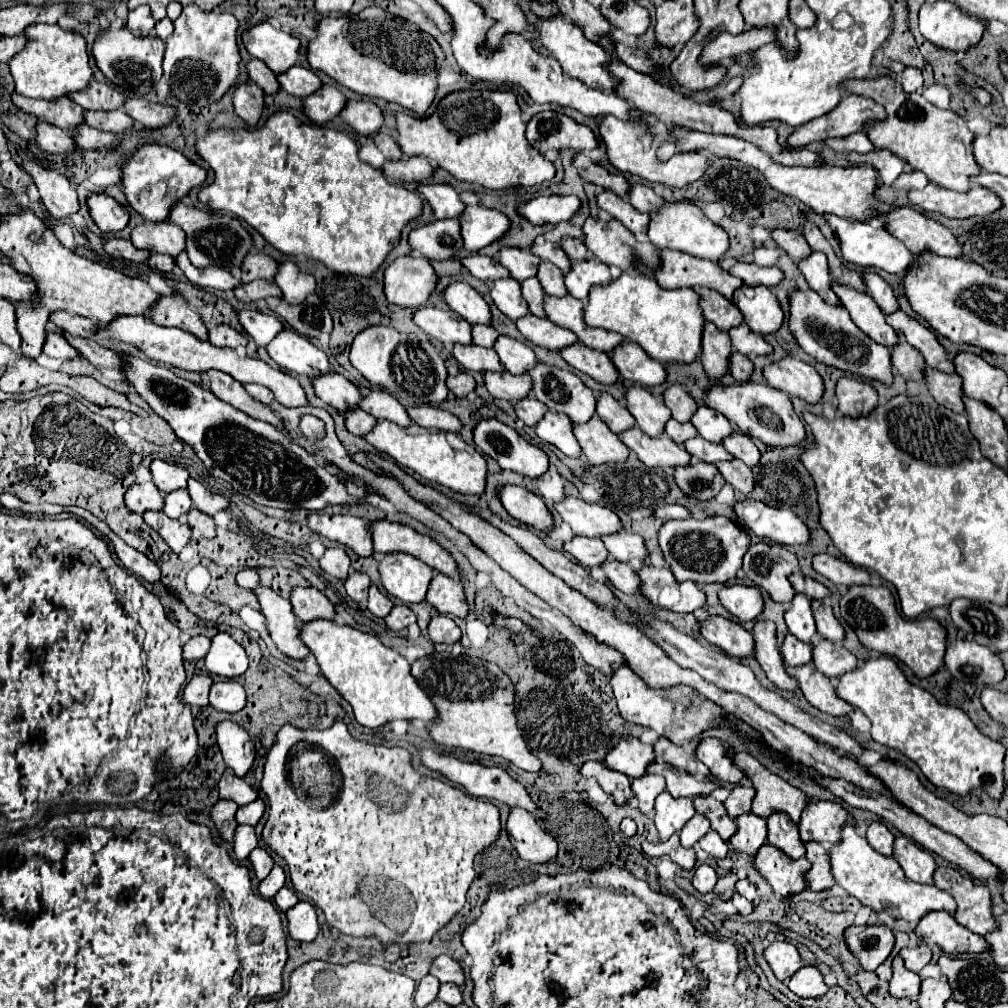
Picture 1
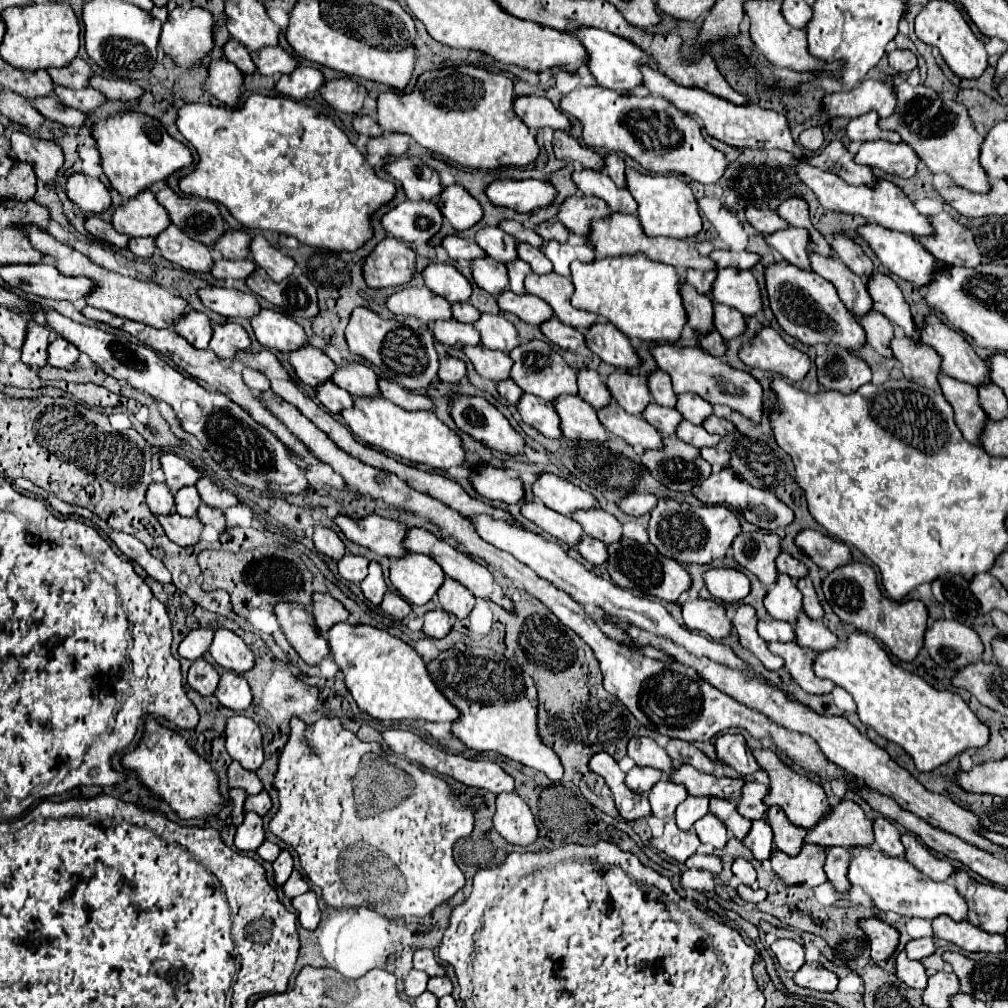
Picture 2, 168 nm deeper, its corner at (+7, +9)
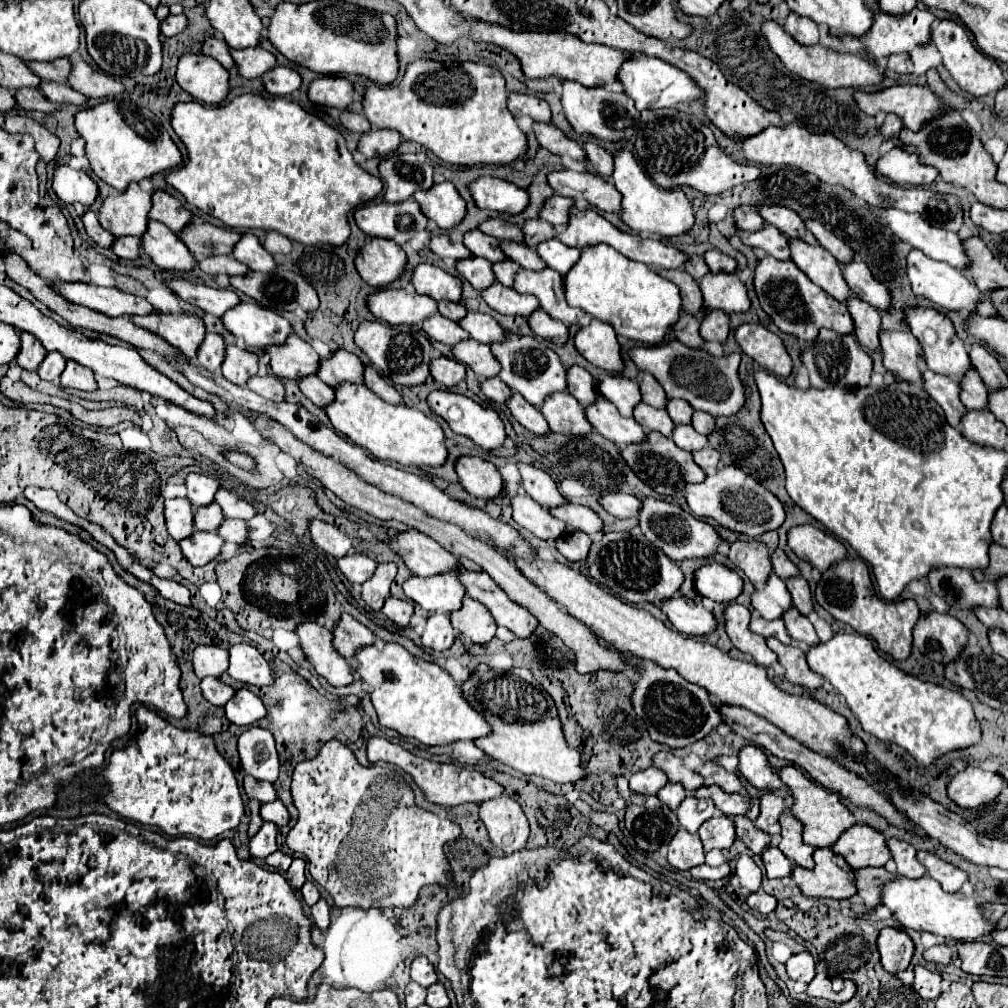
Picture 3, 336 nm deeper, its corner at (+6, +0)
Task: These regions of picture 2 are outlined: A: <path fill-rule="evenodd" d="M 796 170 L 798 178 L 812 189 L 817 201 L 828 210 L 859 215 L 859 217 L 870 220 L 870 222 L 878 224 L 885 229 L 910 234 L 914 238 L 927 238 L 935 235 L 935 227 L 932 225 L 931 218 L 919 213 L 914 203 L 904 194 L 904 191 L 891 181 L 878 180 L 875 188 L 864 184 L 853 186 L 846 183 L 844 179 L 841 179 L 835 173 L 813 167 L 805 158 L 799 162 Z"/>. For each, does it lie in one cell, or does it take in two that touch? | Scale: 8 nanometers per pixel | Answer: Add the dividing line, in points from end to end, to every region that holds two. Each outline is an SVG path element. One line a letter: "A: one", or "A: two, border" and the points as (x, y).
A: one

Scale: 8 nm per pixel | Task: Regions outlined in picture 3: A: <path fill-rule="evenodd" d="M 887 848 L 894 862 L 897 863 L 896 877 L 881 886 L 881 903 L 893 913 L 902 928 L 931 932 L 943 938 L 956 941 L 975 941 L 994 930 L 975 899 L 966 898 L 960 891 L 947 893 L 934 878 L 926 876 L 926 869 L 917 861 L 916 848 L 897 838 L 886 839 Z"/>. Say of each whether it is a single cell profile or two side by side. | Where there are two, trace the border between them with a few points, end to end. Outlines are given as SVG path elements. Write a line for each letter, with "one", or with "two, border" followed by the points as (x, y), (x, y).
A: two, border (896, 875), (899, 874), (912, 878), (921, 875), (925, 876)

